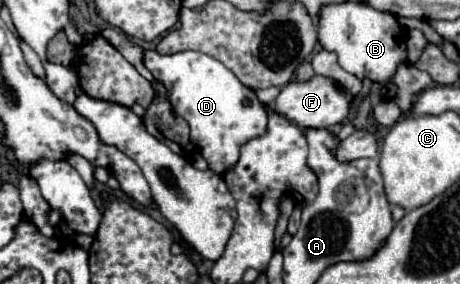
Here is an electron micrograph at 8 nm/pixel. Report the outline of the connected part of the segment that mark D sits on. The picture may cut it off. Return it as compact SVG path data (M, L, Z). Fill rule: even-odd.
M146 50L144 64L156 80L164 82L174 110L190 124L190 138L194 146L200 150L204 160L210 164L210 170L214 170L216 174L222 176L224 172L234 168L240 158L240 148L252 138L266 134L266 106L258 100L252 88L244 86L236 78L236 74L232 74L232 70L228 70L216 58L194 50L172 56L162 56L154 50ZM246 98L252 102L250 106L244 104Z

